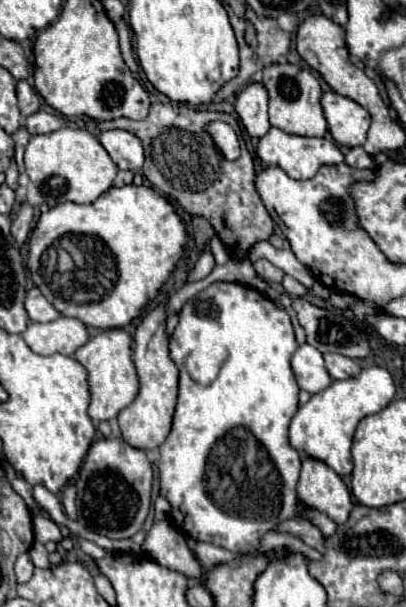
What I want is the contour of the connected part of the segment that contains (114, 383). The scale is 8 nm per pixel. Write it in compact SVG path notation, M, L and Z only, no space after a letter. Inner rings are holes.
M109 329L89 339L87 345L75 351L75 359L89 371L89 387L91 387L91 405L89 417L99 421L109 421L119 415L121 409L131 405L139 391L139 379L135 365L131 361L131 337L121 329Z

